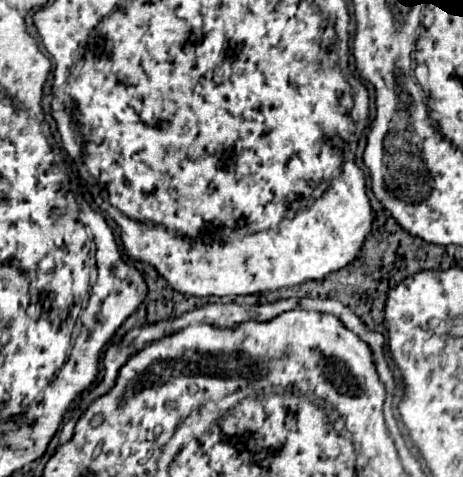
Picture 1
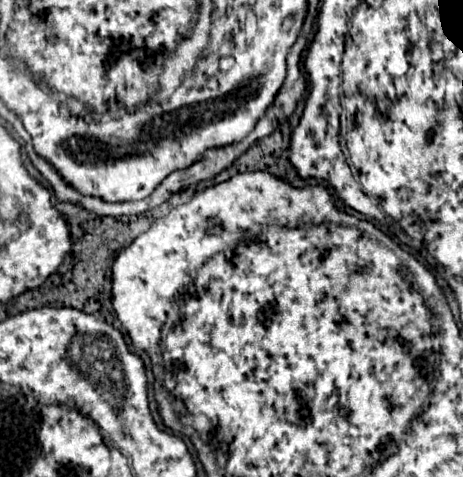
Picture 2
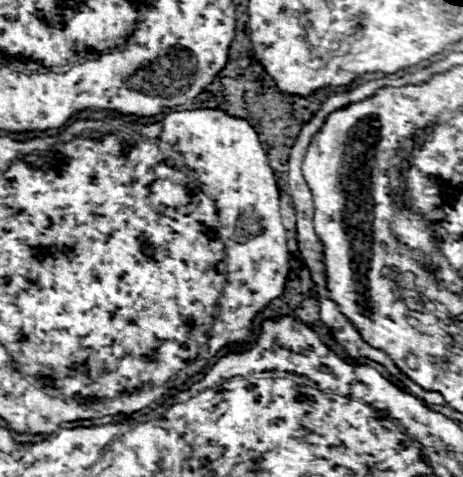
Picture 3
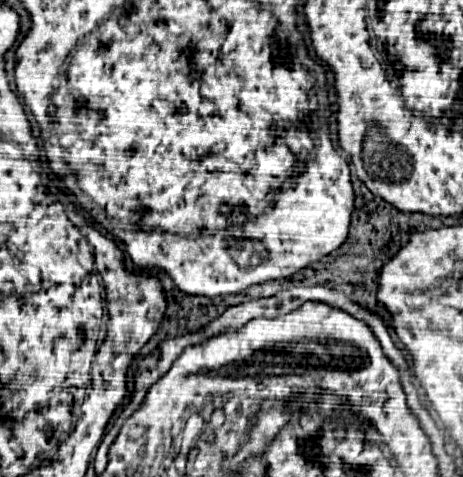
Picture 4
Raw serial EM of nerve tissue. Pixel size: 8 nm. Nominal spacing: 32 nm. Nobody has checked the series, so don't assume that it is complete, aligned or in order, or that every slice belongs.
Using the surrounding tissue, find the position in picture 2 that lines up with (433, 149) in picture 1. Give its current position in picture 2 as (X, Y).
(78, 397)

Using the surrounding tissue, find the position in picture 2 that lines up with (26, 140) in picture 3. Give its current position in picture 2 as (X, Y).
(208, 465)

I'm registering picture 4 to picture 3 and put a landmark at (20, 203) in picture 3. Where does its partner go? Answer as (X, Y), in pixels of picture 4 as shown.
(238, 24)

